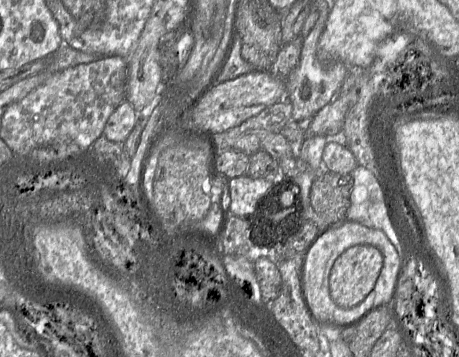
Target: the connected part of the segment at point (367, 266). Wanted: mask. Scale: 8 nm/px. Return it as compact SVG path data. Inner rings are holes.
M356 245L345 250L329 276L333 302L343 309L358 306L374 289L382 266L383 256L375 247Z

